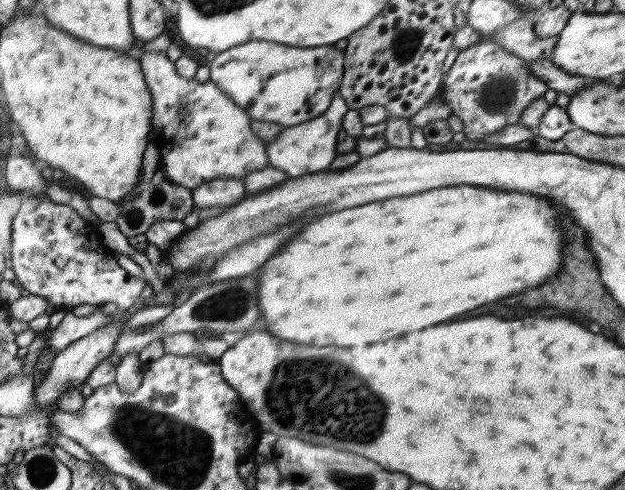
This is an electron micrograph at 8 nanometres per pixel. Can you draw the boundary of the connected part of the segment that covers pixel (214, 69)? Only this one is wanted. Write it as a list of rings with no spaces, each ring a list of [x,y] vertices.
[[[251,41],[217,53],[210,66],[210,80],[252,120],[273,121],[284,128],[289,128],[311,122],[311,119],[316,119],[329,109],[341,85],[343,72],[344,52],[335,48],[335,44],[301,49],[267,41]]]

